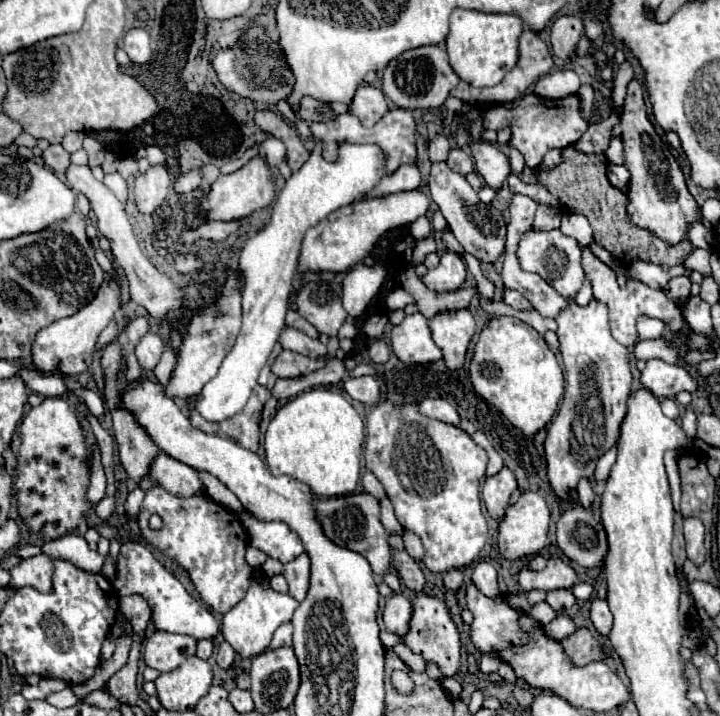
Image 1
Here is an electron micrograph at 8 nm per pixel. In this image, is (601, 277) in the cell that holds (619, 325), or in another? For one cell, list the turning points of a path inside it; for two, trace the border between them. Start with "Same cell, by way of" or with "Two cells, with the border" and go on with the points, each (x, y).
Same cell, by way of (620, 301)

